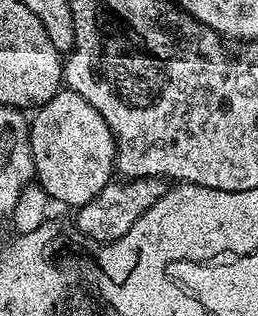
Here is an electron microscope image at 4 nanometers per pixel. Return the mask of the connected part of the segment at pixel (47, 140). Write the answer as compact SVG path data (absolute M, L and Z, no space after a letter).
M62 88L34 113L37 114L32 114L29 127L33 172L47 197L72 207L95 199L95 195L114 180L117 164L117 140L111 127L107 127L107 119L103 119L87 99L67 88Z

